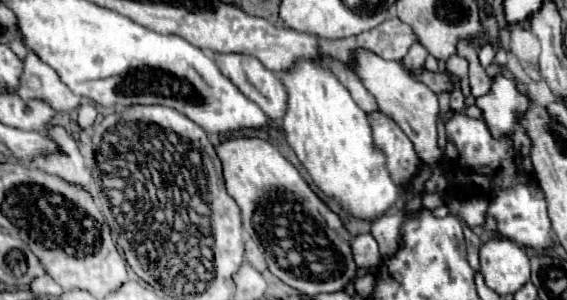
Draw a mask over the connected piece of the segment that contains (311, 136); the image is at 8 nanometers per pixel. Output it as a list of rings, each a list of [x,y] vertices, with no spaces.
[[[300,60],[292,70],[282,74],[282,82],[288,90],[288,110],[282,118],[282,130],[290,148],[296,152],[302,166],[308,170],[312,182],[330,198],[334,198],[342,210],[358,220],[374,222],[384,216],[400,198],[400,188],[392,182],[386,170],[386,156],[376,148],[372,138],[372,126],[364,110],[356,106],[348,90],[338,82],[338,78],[324,68],[318,60]]]

